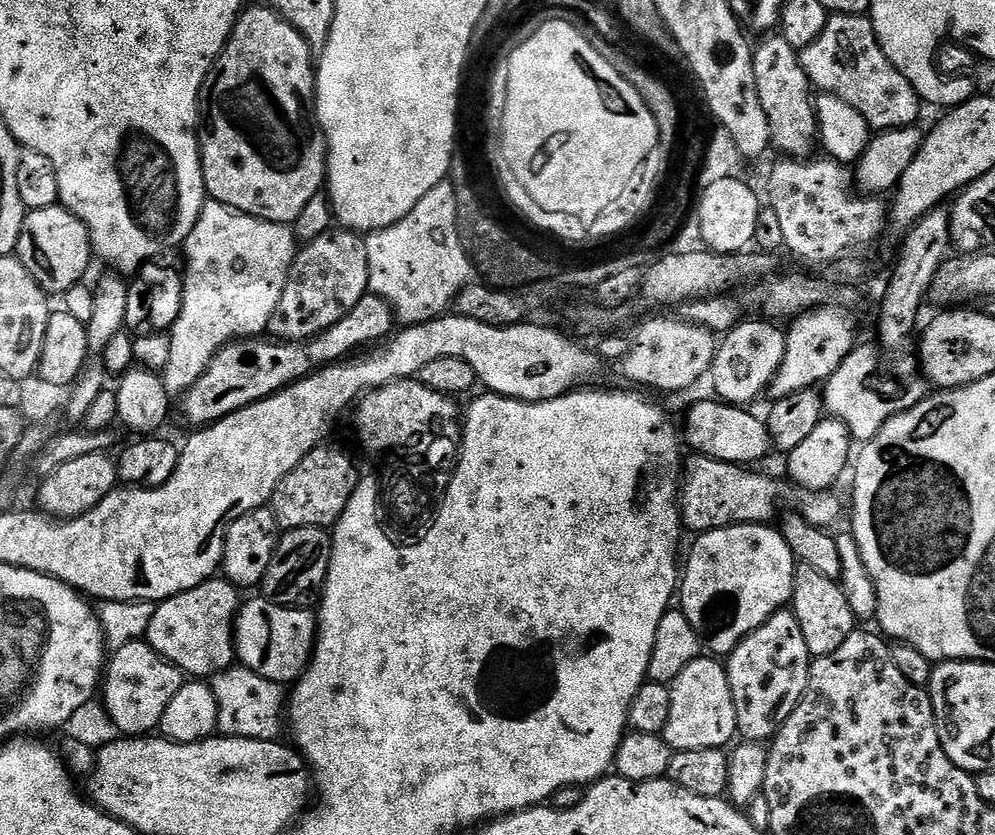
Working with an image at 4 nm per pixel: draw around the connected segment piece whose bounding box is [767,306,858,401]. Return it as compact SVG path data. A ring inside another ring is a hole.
M835 306L815 308L811 312L803 312L786 328L786 354L782 358L782 366L767 395L773 401L790 398L790 394L798 394L807 388L816 388L831 378L834 370L842 366L842 362L852 353L858 343L856 328L847 311Z

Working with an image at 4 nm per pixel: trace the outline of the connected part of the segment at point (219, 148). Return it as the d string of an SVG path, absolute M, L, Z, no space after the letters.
M261 6L261 8L245 7L240 13L234 30L230 34L228 44L222 50L222 54L216 60L206 79L204 89L200 92L200 115L202 127L199 129L200 138L200 165L204 175L204 190L211 199L233 208L235 212L245 212L247 216L253 216L266 222L275 224L295 225L298 214L310 203L310 198L321 195L326 184L326 141L323 132L320 131L315 119L310 115L316 98L316 69L314 67L314 53L306 42L306 38L293 24L287 24L273 8Z

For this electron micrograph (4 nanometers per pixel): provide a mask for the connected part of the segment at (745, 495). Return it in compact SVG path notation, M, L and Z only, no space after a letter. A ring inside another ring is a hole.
M696 454L691 458L683 469L680 490L680 518L687 531L689 528L692 534L703 534L729 528L731 524L771 525L777 519L776 499L780 488L770 477L756 472L760 470L718 462L709 456Z

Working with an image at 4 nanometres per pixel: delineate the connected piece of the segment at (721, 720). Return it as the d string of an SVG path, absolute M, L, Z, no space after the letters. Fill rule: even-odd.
M701 658L690 662L690 666L686 666L686 670L674 678L670 685L670 719L666 721L662 735L669 748L677 752L727 749L737 739L728 669L719 659Z

